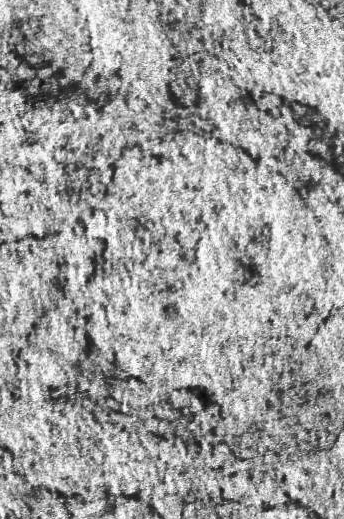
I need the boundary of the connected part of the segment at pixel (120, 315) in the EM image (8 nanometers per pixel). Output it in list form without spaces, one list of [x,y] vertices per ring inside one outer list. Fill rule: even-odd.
[[[191,130],[173,132],[161,140],[143,140],[125,150],[125,154],[111,166],[111,174],[103,184],[103,198],[99,208],[105,212],[107,220],[115,222],[117,232],[121,232],[123,246],[119,248],[117,256],[105,256],[89,276],[85,284],[87,292],[87,340],[97,348],[97,352],[113,364],[121,368],[129,376],[147,382],[147,384],[163,384],[169,388],[181,386],[205,386],[219,392],[225,392],[239,370],[247,366],[255,366],[263,362],[271,354],[271,348],[281,342],[293,328],[299,326],[303,316],[311,310],[315,302],[315,294],[323,282],[323,260],[325,260],[325,246],[321,250],[321,222],[305,204],[297,186],[287,184],[283,174],[259,156],[249,154],[247,150],[215,138],[213,134],[195,134]]]

